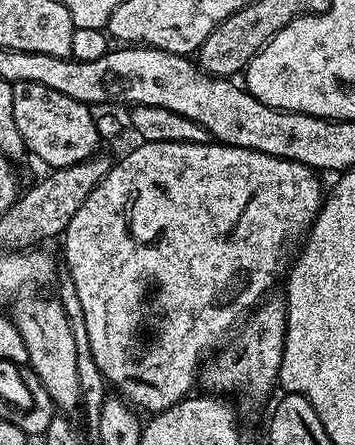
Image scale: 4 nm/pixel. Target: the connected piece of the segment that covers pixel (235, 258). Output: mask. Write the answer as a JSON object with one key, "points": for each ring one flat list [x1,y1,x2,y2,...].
{"points":[[210,141,210,142,208,142,208,143,146,143,146,142,142,142,142,143,141,143,141,144,140,144,140,146,141,146,141,147,137,147,137,148,135,148,135,149,134,149,134,151,129,151,129,152,127,152,127,153,126,153,126,155,125,155,125,156,123,156,123,157,122,157,122,159,121,159,121,160,120,160,120,159,119,159,119,158,118,158,118,159,117,159,117,160,116,160,116,162,114,162,114,164,113,164,113,168,111,168,111,169,110,169,110,171,109,171,109,172,108,172,108,173,107,173,107,177,106,177,106,178,105,178,105,179,104,179,104,180,103,180,103,182,102,182,102,183,101,183,101,184,100,184,100,185,98,185,98,186,97,186,97,187,96,187,96,189,95,189,95,190,94,190,94,191,93,191,93,192,92,192,92,193,91,193,91,194,89,194,89,196,88,196,88,197,87,197,87,201,83,201,83,205,79,205,79,213,75,213,75,217,71,217,71,225,67,225,67,229,66,229,66,230,65,230,65,234,64,234,64,236,63,236,63,242,65,242,65,267,66,267,66,269,67,269,67,270,69,270,69,279,70,279,70,281,71,281,71,282,73,282,73,291,74,291,74,293,75,293,75,294,77,294,77,303,78,303,78,305,79,305,79,306,81,306,81,319,82,319,82,321,83,321,83,322,85,322,85,335,84,335,84,331,83,331,83,339,84,339,84,342,85,342,85,339,86,339,86,341,87,341,87,342,89,342,89,351,90,351,90,353,91,353,91,354,93,354,93,363,94,363,94,365,95,365,95,366,97,366,97,367,98,367,98,369,99,369,99,370,101,370,101,375,102,375,102,377,103,377,103,378,105,378,105,379,106,379,106,381,107,381,107,382,109,382,109,383,110,383,110,385,111,385,111,386,113,386,113,387,118,387,118,389,119,389,119,390,121,390,121,391,122,391,122,392,121,392,121,391,118,391,118,392,120,392,120,394,121,394,121,395,122,395,122,396,124,396,124,398,125,398,125,399,126,399,126,400,128,400,128,402,129,402,129,403,130,403,130,404,132,404,132,406,133,406,133,407,134,407,134,408,137,408,137,409,140,409,140,410,141,410,141,411,142,411,142,412,144,412,144,411,143,411,143,410,145,410,145,411,149,411,149,412,148,412,148,413,156,413,156,412,158,412,158,411,166,411,166,410,167,410,167,409,168,409,168,408,169,408,169,407,170,407,170,406,171,406,171,405,175,405,175,404,176,404,176,403,177,403,177,402,179,402,179,400,180,400,180,399,183,399,183,398,186,398,186,396,188,396,188,395,189,395,189,394,190,394,190,392,192,392,192,391,193,391,193,390,194,390,194,388,193,388,193,389,192,389,192,387,193,387,193,383,194,383,194,387,195,387,195,384,196,384,196,383,197,383,197,382,198,382,198,379,199,379,199,372,200,372,200,371,201,371,201,370,202,370,202,367,203,367,203,362,202,362,202,363,201,363,201,358,203,358,203,357,204,357,204,355,205,355,205,354,207,354,207,353,208,353,208,351,213,351,213,350,215,350,215,351,214,351,214,352,216,352,216,351,217,351,217,350,218,350,218,348,220,348,220,347,221,347,221,346,222,346,222,344,224,344,224,343,225,343,225,342,226,342,226,339,227,339,227,336,228,336,228,335,229,335,229,334,230,334,230,332,232,332,232,331,233,331,233,330,234,330,234,328,236,328,236,327,237,327,237,326,238,326,238,324,240,324,240,323,241,323,241,322,242,322,242,319,243,319,243,317,245,317,245,316,248,316,248,315,249,315,249,314,250,314,250,312,252,312,252,311,253,311,253,310,254,310,254,308,256,308,256,307,257,307,257,306,258,306,258,304,260,304,260,303,261,303,261,302,262,302,262,300,264,300,264,299,265,299,265,298,266,298,266,296,268,296,268,295,269,295,269,294,270,294,270,292,272,292,272,291,269,291,269,290,271,290,271,289,272,289,272,287,273,287,273,286,275,286,275,285,276,285,276,283,277,283,277,282,279,282,279,281,280,281,280,279,281,279,281,282,282,282,282,279,283,279,283,276,284,276,284,275,285,275,285,274,286,274,286,272,288,272,288,271,289,271,289,269,290,269,290,267,291,267,291,257,290,257,290,259,289,259,289,254,291,254,291,253,292,253,292,251,293,251,293,247,294,247,294,251,295,251,295,249,297,249,297,248,300,248,300,247,301,247,301,246,302,246,302,243,303,243,303,240,304,240,304,239,305,239,305,238,306,238,306,236,308,236,308,233,309,233,309,231,310,231,310,230,311,230,311,229,312,229,312,228,313,228,313,223,314,223,314,222,315,222,315,220,317,220,317,215,318,215,318,213,319,213,319,212,320,212,320,211,321,211,321,205,322,205,322,202,323,202,323,191,322,191,322,193,321,193,321,179,322,179,322,176,321,176,321,175,320,175,320,174,318,174,318,172,316,172,316,171,314,171,314,170,313,170,313,168,311,168,311,167,308,167,308,166,307,166,307,165,303,165,303,164,302,164,302,163,300,163,300,162,299,162,299,161,287,161,287,160,286,160,286,159,280,159,280,158,279,158,279,157,271,157,271,156,270,156,270,155,268,155,268,154,267,154,267,153,259,153,259,152,258,152,258,151,256,151,256,150,255,150,255,149,243,149,243,148,242,148,242,147,232,147,232,146,231,146,231,145,227,145,227,144,226,144,226,143,218,143,218,142,216,142,216,141]]}

